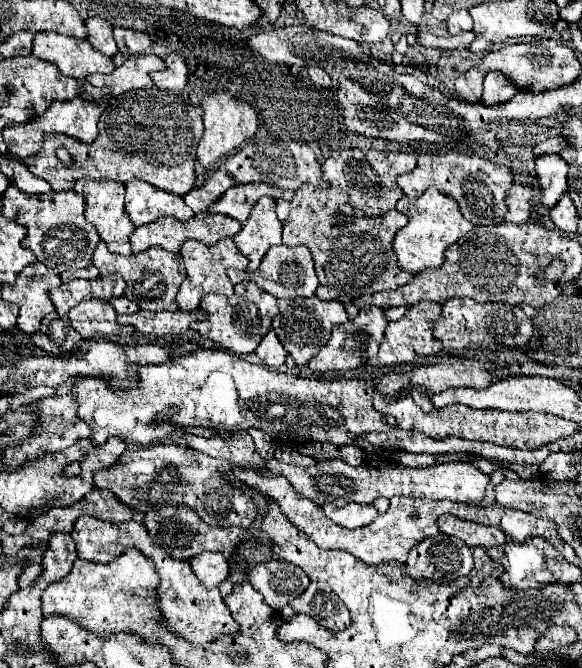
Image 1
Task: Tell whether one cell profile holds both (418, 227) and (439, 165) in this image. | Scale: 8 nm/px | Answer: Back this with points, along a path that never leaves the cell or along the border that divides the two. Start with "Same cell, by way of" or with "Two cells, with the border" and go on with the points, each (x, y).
Two cells, with the border (404, 195), (417, 199), (423, 195), (427, 188), (434, 186), (441, 194), (454, 198), (458, 202), (458, 207), (460, 207), (463, 216), (474, 225)

